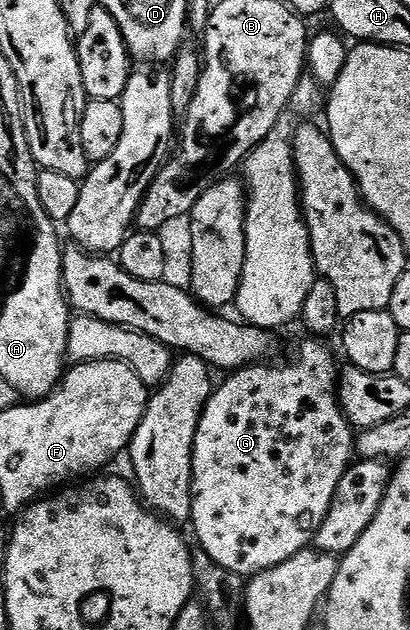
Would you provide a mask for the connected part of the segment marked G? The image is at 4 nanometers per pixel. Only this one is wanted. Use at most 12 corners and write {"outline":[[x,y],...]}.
{"outline":[[319,339],[218,382],[198,548],[244,579],[314,542],[356,456]]}

